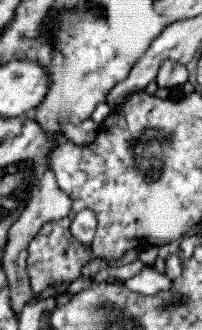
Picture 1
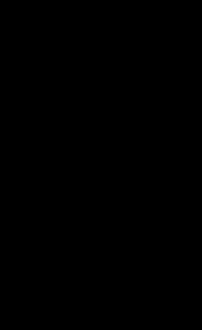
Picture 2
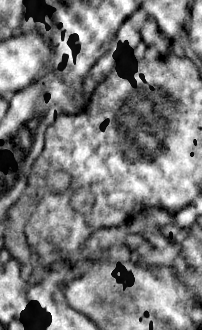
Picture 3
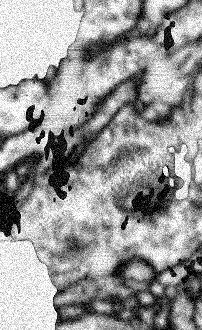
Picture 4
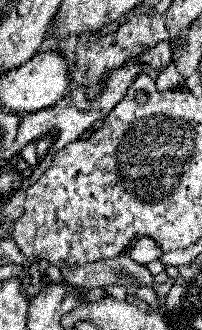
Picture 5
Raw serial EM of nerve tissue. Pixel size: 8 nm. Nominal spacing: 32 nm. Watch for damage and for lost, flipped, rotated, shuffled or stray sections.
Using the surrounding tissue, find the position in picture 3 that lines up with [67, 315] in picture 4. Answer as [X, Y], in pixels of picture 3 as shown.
[85, 270]

